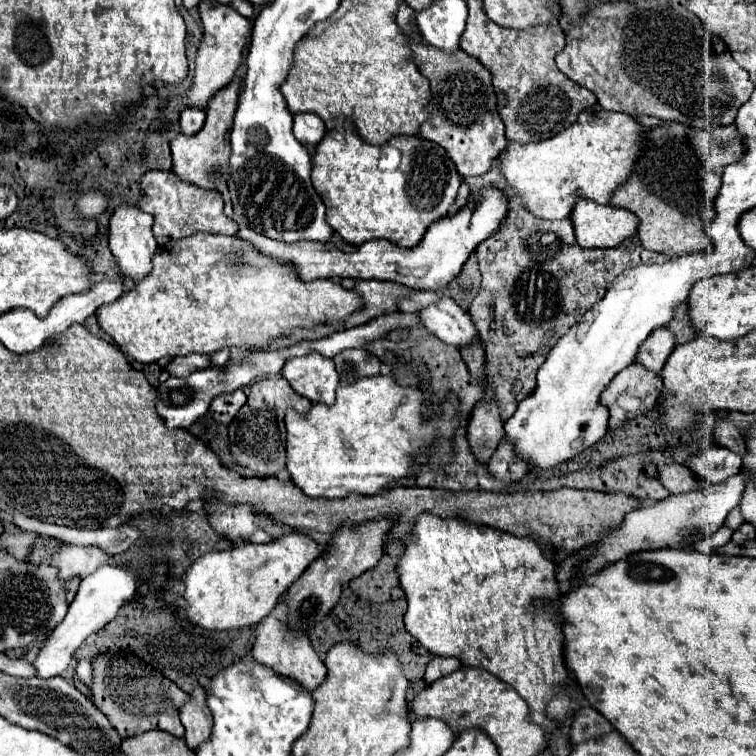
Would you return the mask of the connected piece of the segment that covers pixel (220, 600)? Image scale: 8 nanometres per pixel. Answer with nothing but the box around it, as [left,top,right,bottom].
[183,532,327,630]

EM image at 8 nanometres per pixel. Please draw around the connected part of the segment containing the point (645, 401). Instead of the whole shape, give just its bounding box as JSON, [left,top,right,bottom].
[601,364,663,430]

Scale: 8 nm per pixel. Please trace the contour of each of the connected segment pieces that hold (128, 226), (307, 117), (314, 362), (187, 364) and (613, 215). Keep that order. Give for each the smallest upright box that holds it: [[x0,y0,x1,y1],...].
[[109,204,157,282],[293,112,325,146],[281,352,339,404],[165,354,211,378],[571,198,639,248]]

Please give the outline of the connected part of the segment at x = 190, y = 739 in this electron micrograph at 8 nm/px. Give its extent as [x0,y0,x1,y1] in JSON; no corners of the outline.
[181,686,213,750]

